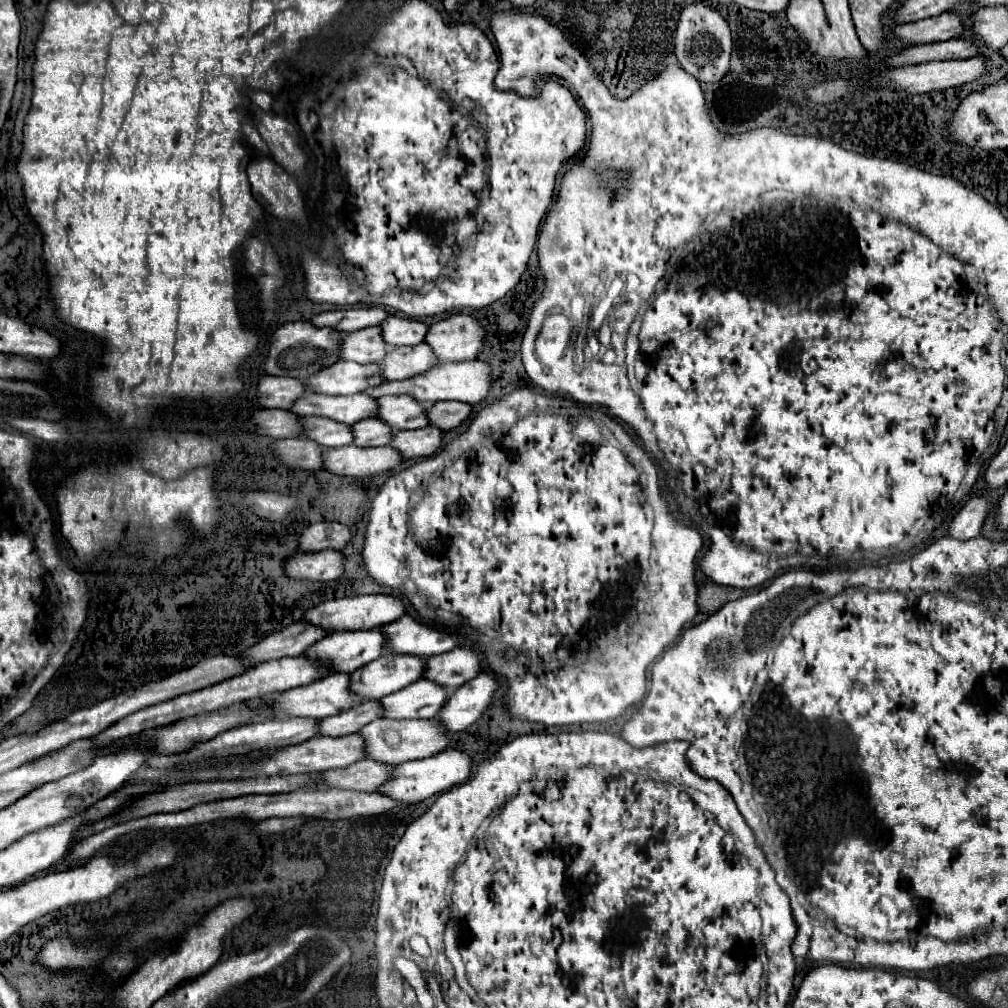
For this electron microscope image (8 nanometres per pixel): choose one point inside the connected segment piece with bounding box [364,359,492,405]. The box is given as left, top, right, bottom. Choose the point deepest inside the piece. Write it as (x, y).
(469, 381)

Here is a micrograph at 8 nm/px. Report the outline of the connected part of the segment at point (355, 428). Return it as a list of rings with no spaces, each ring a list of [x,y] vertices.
[[[362,419],[356,425],[350,425],[352,431],[352,445],[356,447],[382,447],[388,445],[388,437],[392,429],[384,427],[382,421],[376,419]]]

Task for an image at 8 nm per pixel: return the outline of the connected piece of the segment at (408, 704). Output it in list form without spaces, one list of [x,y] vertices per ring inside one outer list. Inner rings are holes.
[[[414,681],[412,685],[380,699],[382,717],[386,719],[432,719],[440,711],[440,703],[444,703],[446,689],[440,689],[440,685],[432,685],[432,681]]]

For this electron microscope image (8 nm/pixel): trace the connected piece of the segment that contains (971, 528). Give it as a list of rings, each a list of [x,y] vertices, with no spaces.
[[[972,497],[952,519],[948,527],[948,537],[954,537],[954,539],[978,537],[986,515],[988,515],[988,499]]]

